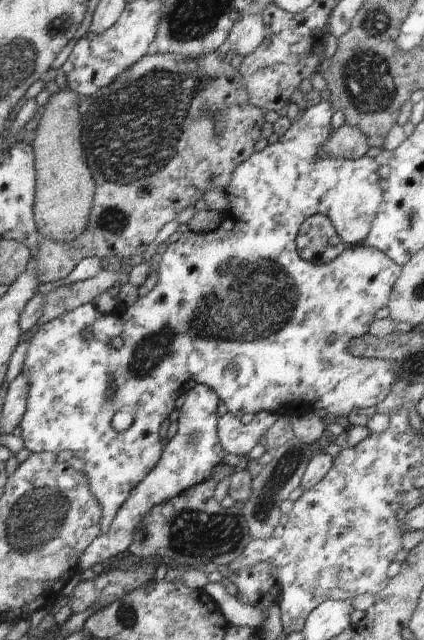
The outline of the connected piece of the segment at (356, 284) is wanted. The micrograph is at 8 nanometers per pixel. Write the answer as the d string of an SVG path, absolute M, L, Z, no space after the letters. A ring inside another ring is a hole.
M324 100L313 107L308 107L302 117L298 117L294 121L290 120L291 127L285 132L285 135L278 139L278 142L266 145L262 151L253 151L253 155L249 156L248 160L239 164L232 173L230 184L224 192L229 207L221 212L223 219L220 226L209 233L186 231L182 233L178 241L168 245L160 258L157 283L145 297L139 297L134 304L127 306L124 310L115 308L111 313L106 314L100 312L100 309L97 309L92 303L86 303L44 323L33 334L21 372L27 376L29 397L27 398L27 409L19 424L22 428L22 433L19 436L24 442L23 446L30 452L52 451L58 454L70 450L70 452L74 452L73 456L86 462L84 472L88 477L88 486L102 509L102 518L99 520L100 535L105 535L109 531L118 509L121 504L124 504L130 491L140 484L140 481L144 480L144 477L158 464L165 447L162 445L159 435L160 425L175 409L174 402L180 396L182 384L192 378L197 384L209 386L216 392L219 400L226 404L227 410L239 419L248 412L256 414L266 411L275 415L295 418L308 411L326 410L327 416L324 418L326 428L329 428L332 423L338 423L334 418L338 416L346 418L352 409L367 409L379 405L392 392L392 387L397 381L397 370L393 362L380 358L355 357L349 351L349 346L351 340L369 332L370 325L376 321L374 318L376 312L389 303L392 287L398 280L402 267L389 259L382 251L368 246L365 241L383 199L383 190L378 184L378 180L381 179L378 176L380 166L374 161L374 158L368 155L354 160L337 159L328 156L323 151L323 146L334 130L330 125L334 112L330 102ZM317 214L323 214L331 220L338 236L345 244L340 256L318 266L305 261L298 254L295 243L304 220ZM84 328L90 330L91 337L88 340L82 337ZM118 410L129 411L133 414L132 425L123 431L116 431L112 427L112 416Z

